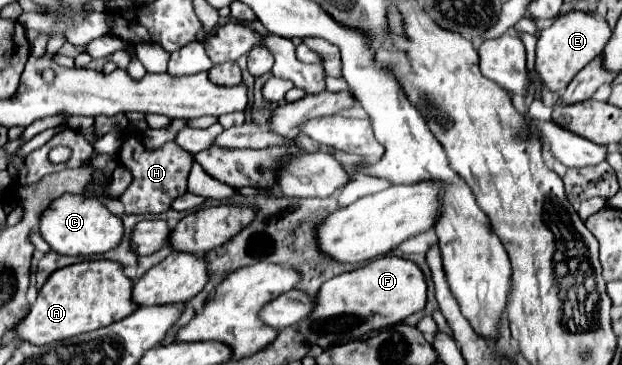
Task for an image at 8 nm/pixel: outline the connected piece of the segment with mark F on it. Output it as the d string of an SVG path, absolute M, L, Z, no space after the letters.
M383 255L363 267L325 281L317 293L313 311L295 325L295 331L313 347L325 347L327 343L347 337L365 337L387 325L397 325L411 313L423 309L425 297L427 283L421 269L413 261Z

